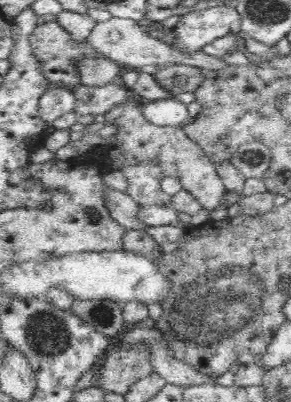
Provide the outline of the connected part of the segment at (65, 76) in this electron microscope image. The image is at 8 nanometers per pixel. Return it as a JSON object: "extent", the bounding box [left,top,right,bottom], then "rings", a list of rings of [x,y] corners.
{"extent":[30,24,99,90],"rings":[[[59,24],[36,25],[30,36],[32,52],[42,62],[42,73],[57,87],[74,90],[81,85],[73,63],[83,57],[99,57],[89,43],[70,41]]]}

